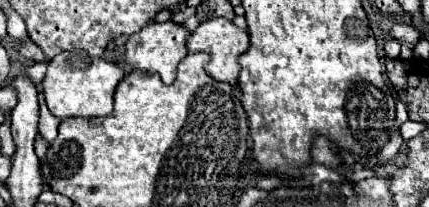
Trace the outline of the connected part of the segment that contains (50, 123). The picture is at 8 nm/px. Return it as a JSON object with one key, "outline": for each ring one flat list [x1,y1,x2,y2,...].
{"outline":[[39,90,39,134,41,134,47,142,51,142,51,140,55,140,55,136,57,136,57,126,59,126,59,118,55,118,55,116,49,112,49,108,47,108,47,104,45,104,45,98,43,98,43,92]]}

